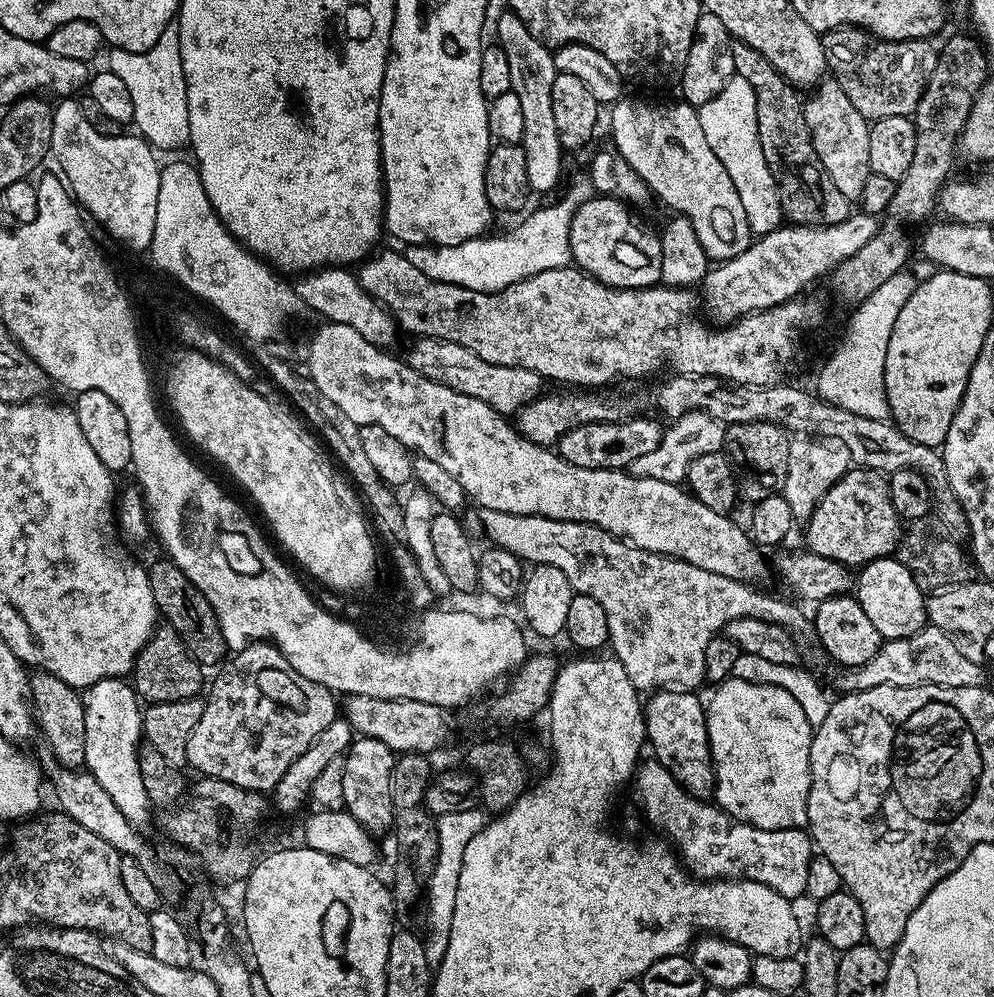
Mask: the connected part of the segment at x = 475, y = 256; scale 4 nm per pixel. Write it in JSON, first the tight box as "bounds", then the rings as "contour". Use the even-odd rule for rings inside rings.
{"bounds":[403,188,586,292],"contour":[[[576,188],[568,192],[557,204],[548,204],[532,212],[517,228],[501,236],[485,234],[475,240],[467,240],[458,246],[437,248],[430,244],[413,244],[403,249],[404,257],[422,274],[432,280],[466,286],[479,292],[500,292],[514,282],[522,282],[542,270],[558,270],[572,264],[570,250],[570,222],[576,207],[586,199],[586,192]]]}

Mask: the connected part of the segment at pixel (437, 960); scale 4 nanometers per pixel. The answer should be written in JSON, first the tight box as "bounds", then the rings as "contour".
{"bounds":[422,806,486,966],"contour":[[[461,806],[450,814],[435,817],[438,848],[436,864],[428,875],[426,885],[428,933],[423,933],[422,936],[426,958],[429,965],[432,966],[440,965],[446,954],[446,946],[450,942],[450,922],[454,922],[454,894],[458,894],[458,874],[462,870],[462,854],[466,854],[466,842],[470,842],[470,838],[474,838],[474,834],[481,832],[486,823],[485,813],[479,807],[477,807],[478,809],[468,807]]]}

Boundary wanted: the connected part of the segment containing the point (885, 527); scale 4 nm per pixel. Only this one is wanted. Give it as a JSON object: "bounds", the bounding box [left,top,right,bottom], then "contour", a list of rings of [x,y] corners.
{"bounds":[806,466,902,566],"contour":[[[859,466],[849,468],[848,473],[838,482],[834,482],[834,486],[830,486],[830,490],[818,502],[818,506],[812,512],[812,517],[806,522],[806,528],[808,528],[807,551],[822,554],[822,558],[836,560],[839,564],[863,566],[872,560],[892,556],[900,547],[902,521],[894,510],[894,502],[890,498],[888,476],[869,468]]]}

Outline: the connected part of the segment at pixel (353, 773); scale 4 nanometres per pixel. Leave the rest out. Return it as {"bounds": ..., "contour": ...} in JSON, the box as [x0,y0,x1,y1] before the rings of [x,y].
{"bounds":[342,736,396,834],"contour":[[[369,736],[353,739],[343,755],[342,798],[344,806],[356,821],[370,833],[379,834],[393,827],[394,809],[390,798],[390,770],[396,756],[386,742],[378,742]]]}

